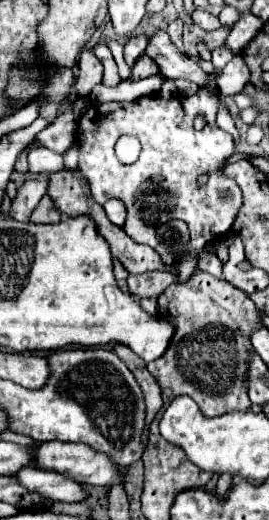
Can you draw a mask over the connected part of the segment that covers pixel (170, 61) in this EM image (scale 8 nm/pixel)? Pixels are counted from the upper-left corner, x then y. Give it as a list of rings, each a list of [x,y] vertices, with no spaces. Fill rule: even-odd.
[[[155,29],[155,33],[149,37],[149,45],[145,53],[159,65],[161,75],[169,79],[181,77],[197,83],[199,87],[203,87],[207,81],[207,73],[197,65],[197,61],[183,55],[163,29]]]

